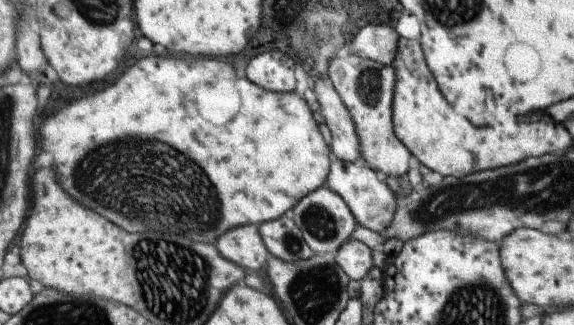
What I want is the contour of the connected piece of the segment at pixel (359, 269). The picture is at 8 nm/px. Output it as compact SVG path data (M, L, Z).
M350 239L336 250L333 259L338 261L348 278L360 281L368 276L368 272L374 266L372 256L375 255L368 244Z

